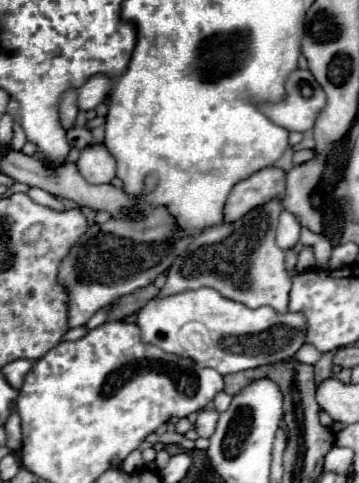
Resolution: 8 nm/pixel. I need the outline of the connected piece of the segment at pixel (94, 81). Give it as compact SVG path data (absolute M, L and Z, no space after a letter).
M93 76L77 90L77 106L79 110L93 110L97 104L105 100L111 90L111 82L107 76Z

